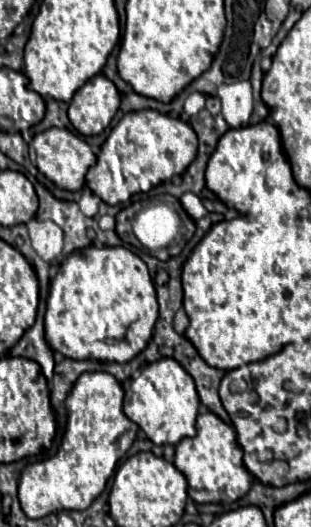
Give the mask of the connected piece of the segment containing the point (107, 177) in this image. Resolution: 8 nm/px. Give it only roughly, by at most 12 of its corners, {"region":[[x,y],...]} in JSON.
{"region":[[129,111],[101,145],[87,187],[107,205],[181,175],[189,123]]}

